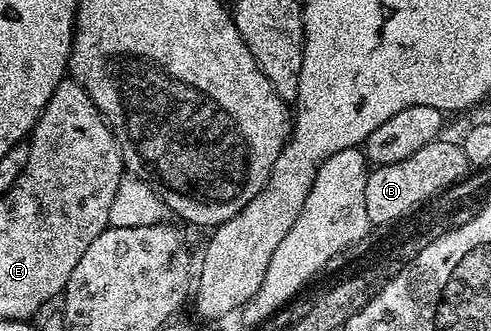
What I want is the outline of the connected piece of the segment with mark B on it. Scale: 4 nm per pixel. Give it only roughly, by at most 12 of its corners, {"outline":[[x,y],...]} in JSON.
{"outline":[[456,139],[376,165],[365,187],[370,225],[470,175]]}

